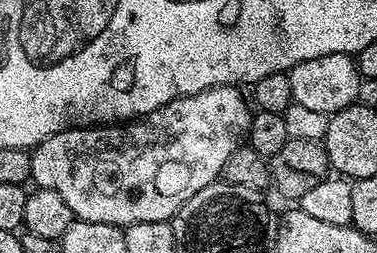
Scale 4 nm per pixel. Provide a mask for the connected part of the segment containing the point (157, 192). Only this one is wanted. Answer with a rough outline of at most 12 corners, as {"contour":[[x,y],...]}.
{"contour":[[235,86],[29,155],[74,219],[168,222],[224,175],[251,106]]}

